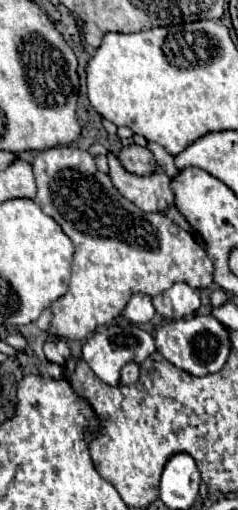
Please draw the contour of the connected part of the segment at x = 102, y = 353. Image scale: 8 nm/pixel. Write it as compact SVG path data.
M118 318L116 324L110 324L106 330L96 332L94 336L90 336L82 348L82 356L88 362L88 366L94 370L94 374L104 380L110 386L118 386L120 380L120 368L126 362L142 362L146 360L152 352L154 352L154 338L152 334L148 334L146 330L142 330L138 324L128 322Z

